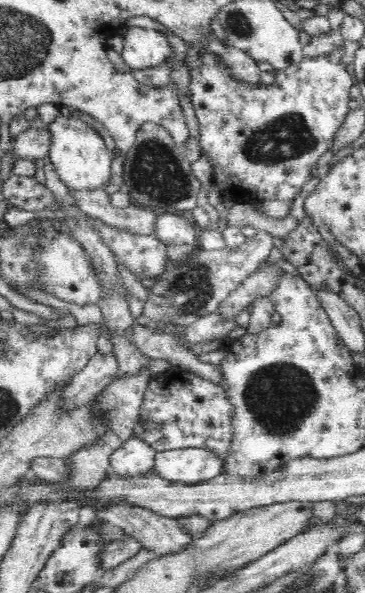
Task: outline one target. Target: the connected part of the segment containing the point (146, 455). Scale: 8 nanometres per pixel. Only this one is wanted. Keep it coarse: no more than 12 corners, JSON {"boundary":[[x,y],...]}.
{"boundary":[[134,435],[113,452],[119,476],[143,476],[156,453]]}

